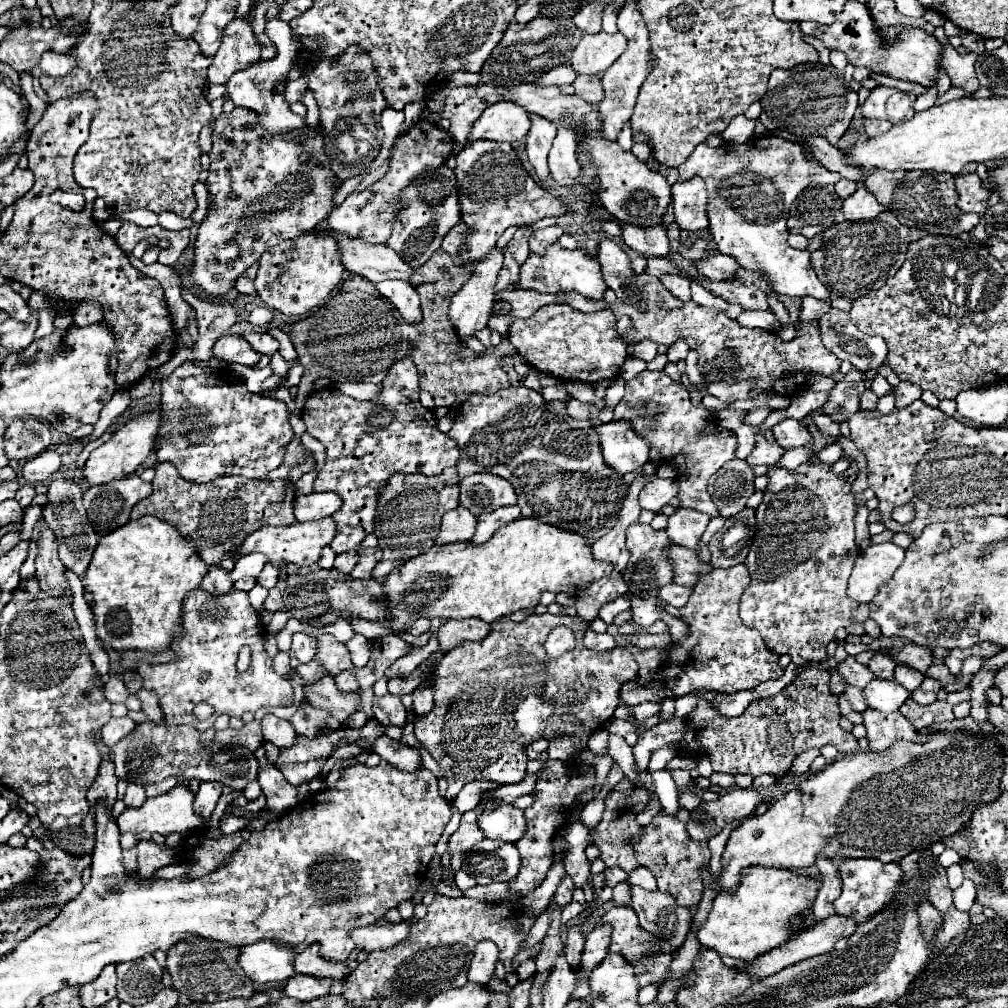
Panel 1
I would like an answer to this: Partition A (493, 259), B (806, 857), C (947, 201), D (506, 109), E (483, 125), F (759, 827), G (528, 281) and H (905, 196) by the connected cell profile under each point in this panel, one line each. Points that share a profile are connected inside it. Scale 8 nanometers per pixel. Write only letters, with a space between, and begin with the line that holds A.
A
B F
C H
D E
G

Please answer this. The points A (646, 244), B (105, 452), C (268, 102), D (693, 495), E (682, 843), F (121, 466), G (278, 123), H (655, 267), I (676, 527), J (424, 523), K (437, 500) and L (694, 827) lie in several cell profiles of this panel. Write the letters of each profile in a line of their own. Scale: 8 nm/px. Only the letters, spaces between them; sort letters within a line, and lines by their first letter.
A
B F
C G
D
E
H
I
J K
L

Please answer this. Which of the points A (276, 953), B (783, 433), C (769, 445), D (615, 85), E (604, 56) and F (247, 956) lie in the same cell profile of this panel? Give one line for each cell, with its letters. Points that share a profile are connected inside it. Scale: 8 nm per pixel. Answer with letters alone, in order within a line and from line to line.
A F
B
C
D
E

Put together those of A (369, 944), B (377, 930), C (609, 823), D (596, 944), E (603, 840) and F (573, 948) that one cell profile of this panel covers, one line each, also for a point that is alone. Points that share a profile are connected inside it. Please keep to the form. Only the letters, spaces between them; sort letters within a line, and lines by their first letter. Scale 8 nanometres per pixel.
A B
C E
D
F

